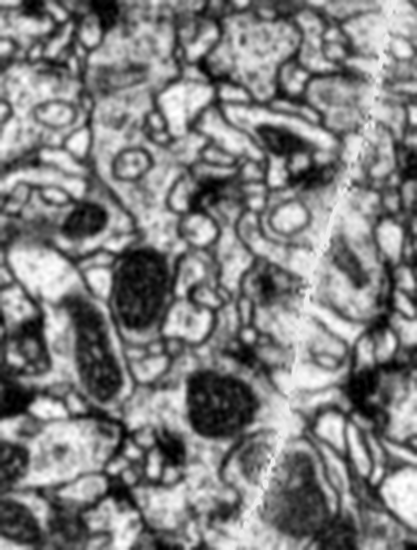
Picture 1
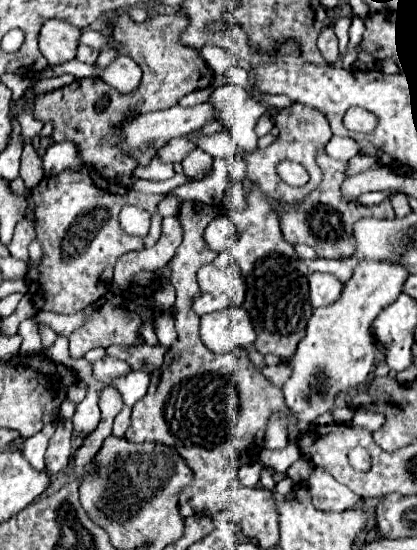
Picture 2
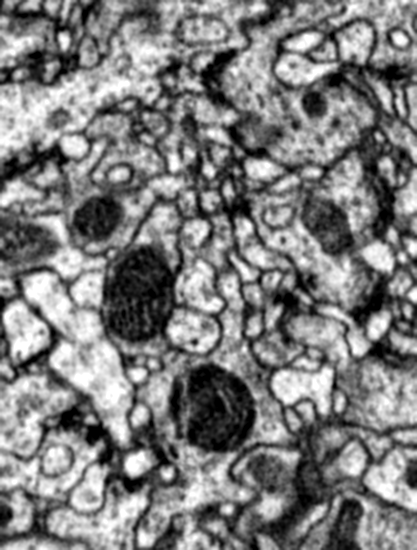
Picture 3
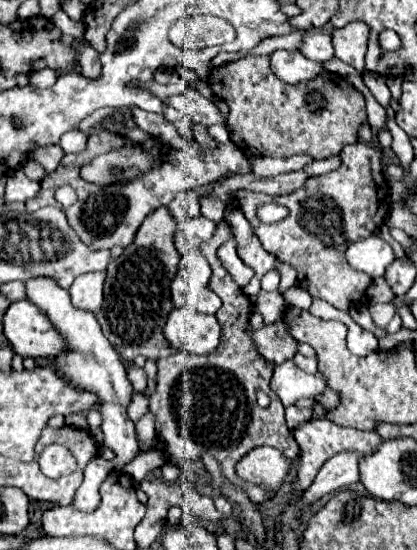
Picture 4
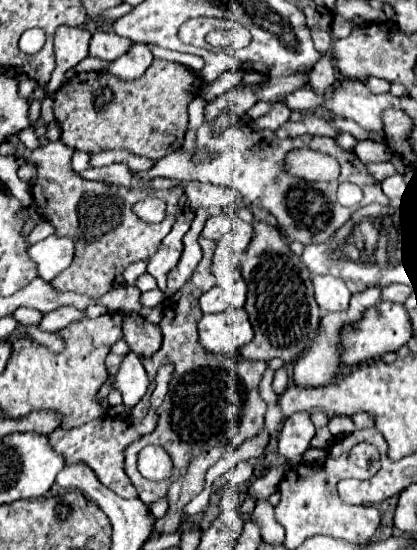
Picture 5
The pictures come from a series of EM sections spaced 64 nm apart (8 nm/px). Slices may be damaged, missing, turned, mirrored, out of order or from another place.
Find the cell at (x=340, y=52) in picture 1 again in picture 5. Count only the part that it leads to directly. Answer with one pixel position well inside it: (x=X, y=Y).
(x=105, y=45)

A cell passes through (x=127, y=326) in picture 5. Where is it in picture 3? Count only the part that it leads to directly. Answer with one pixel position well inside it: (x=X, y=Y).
(x=273, y=352)

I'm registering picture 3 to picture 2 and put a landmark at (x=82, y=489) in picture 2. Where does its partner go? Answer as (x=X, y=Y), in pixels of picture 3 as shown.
(x=334, y=489)

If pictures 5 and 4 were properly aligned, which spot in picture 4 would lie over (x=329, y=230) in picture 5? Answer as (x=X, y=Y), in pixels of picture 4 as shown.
(x=87, y=230)

